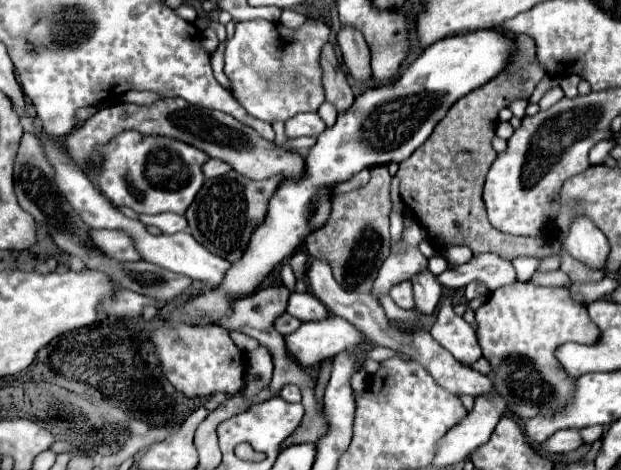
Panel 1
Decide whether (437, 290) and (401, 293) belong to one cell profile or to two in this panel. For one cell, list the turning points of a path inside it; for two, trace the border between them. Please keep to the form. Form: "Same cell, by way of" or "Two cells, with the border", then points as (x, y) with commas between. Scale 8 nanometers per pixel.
Two cells, with the border (409, 280), (412, 283), (415, 308)

